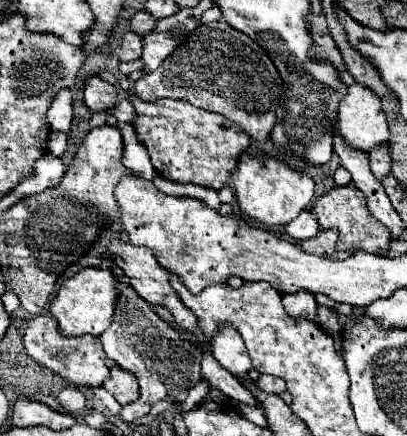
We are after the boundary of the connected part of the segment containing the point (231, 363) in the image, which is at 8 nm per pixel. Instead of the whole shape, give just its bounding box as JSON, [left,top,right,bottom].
[211,327,251,377]

